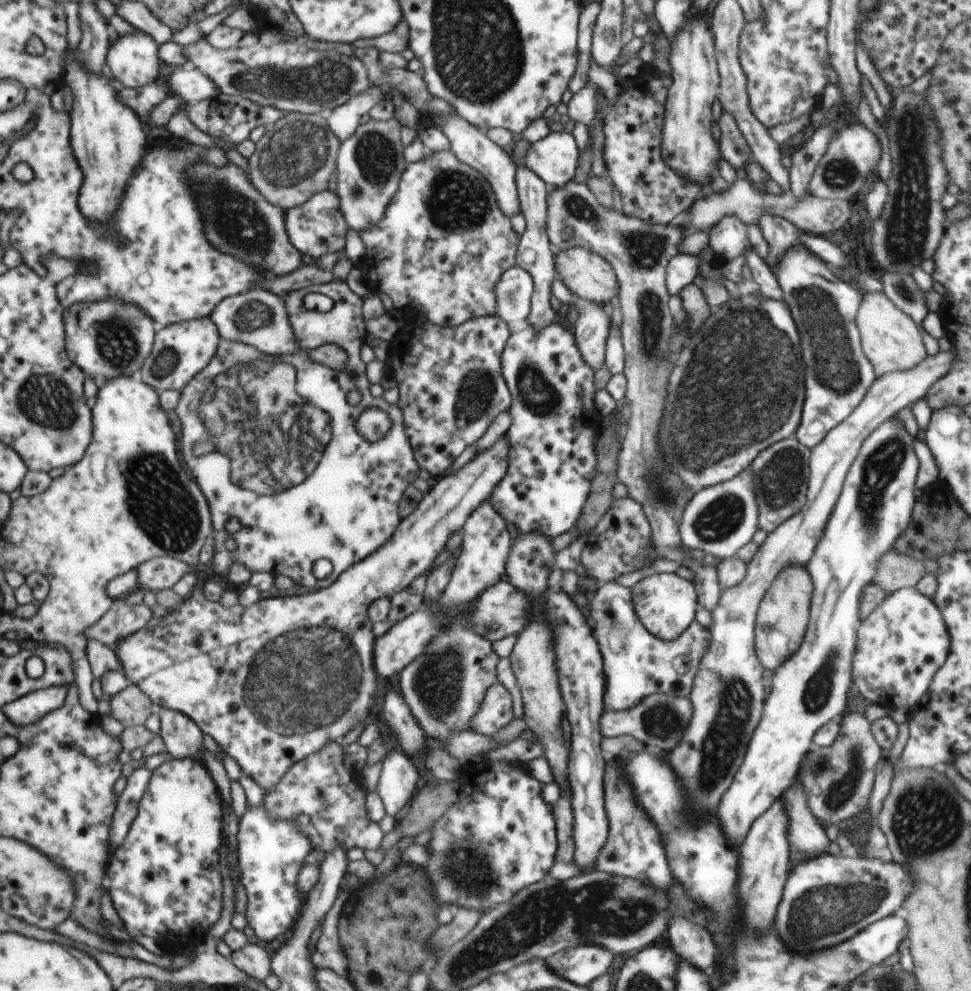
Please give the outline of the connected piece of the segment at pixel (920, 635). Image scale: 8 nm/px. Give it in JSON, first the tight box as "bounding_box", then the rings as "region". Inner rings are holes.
{"bounding_box":[853,588,952,709],"region":[[[903,588],[890,593],[865,619],[857,632],[857,652],[853,658],[853,688],[869,704],[893,709],[911,709],[925,696],[934,674],[945,665],[952,643],[942,612],[918,589]]]}

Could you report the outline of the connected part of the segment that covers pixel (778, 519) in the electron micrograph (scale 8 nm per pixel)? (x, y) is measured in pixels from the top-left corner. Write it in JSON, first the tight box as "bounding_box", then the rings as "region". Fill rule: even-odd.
{"bounding_box":[754,438,812,532],"region":[[[786,438],[762,452],[762,464],[754,472],[759,527],[775,532],[790,517],[800,513],[808,500],[812,450],[797,438]]]}

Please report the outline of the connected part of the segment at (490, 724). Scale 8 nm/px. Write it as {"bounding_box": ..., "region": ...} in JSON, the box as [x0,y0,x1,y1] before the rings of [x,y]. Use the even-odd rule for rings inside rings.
{"bounding_box":[470,682,514,736],"region":[[[498,682],[485,694],[482,708],[478,710],[470,726],[472,726],[472,731],[478,734],[491,736],[510,724],[512,718],[514,716],[512,716],[510,692]]]}

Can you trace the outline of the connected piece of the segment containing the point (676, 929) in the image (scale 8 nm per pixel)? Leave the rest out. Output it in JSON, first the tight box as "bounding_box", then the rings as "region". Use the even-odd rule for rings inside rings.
{"bounding_box":[668,916,718,970],"region":[[[672,916],[669,920],[668,938],[671,949],[686,962],[696,966],[698,970],[709,970],[716,966],[718,948],[710,938],[708,930],[682,918]]]}

